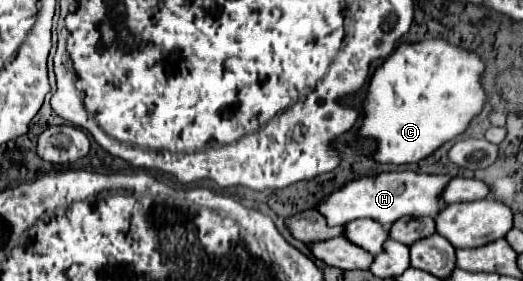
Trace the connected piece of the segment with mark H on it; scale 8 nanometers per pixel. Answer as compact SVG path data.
M388 171L374 177L360 177L354 181L348 181L340 189L326 195L316 209L326 217L328 225L346 225L354 219L374 219L384 229L390 229L390 225L398 217L422 217L430 215L434 217L440 207L440 193L448 185L450 175L426 175L426 173L414 173L414 171Z

